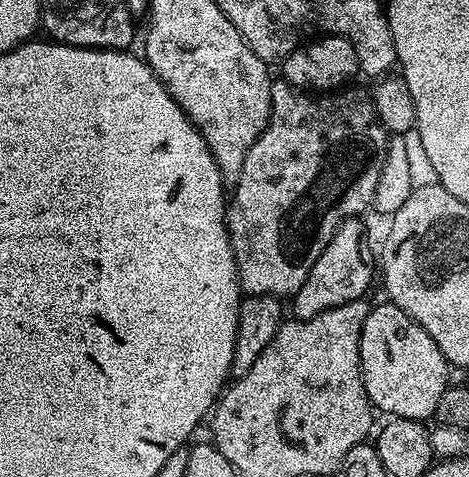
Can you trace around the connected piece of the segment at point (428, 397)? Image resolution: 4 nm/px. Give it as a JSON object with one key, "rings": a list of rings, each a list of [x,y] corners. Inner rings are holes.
{"rings":[[[383,301],[369,310],[366,321],[362,325],[360,338],[360,368],[364,378],[364,388],[368,400],[372,402],[377,412],[385,411],[385,416],[393,419],[419,419],[428,421],[433,418],[438,401],[441,400],[445,390],[450,386],[448,371],[450,364],[445,359],[442,349],[434,345],[434,337],[422,329],[402,309],[398,309],[390,301]]]}

